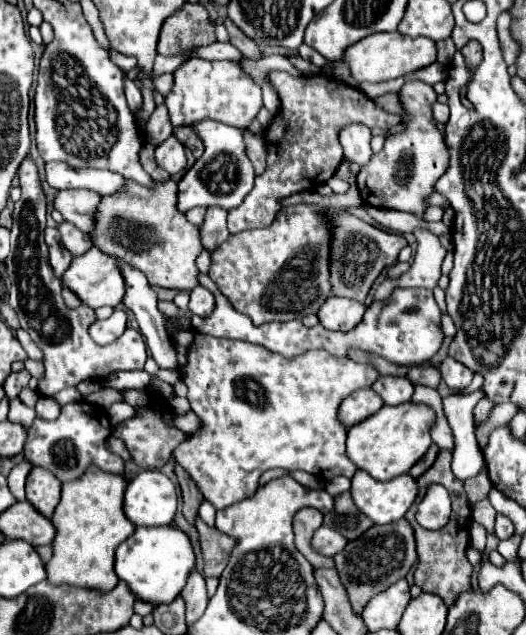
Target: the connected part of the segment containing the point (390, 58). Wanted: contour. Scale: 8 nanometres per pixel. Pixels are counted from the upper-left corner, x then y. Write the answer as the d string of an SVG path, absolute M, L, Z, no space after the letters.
M381 32L353 44L349 50L345 50L343 60L351 66L351 76L355 78L357 84L387 82L433 64L437 60L437 48L435 48L435 42L429 38L405 38L399 32L391 32L391 34Z

